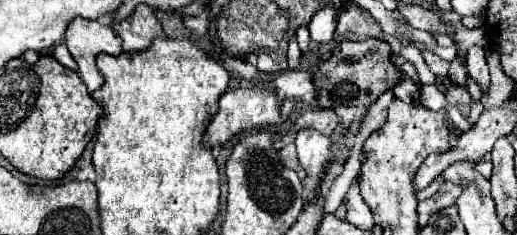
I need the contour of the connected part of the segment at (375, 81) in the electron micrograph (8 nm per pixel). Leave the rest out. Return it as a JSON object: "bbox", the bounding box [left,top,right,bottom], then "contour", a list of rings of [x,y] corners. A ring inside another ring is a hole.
{"bbox":[315,39,403,109],"contour":[[[363,39],[363,41],[341,41],[329,61],[323,61],[323,69],[315,73],[315,87],[319,89],[317,103],[325,109],[335,109],[339,105],[357,107],[373,105],[381,93],[395,87],[403,77],[403,71],[393,65],[393,51],[383,39]]]}

